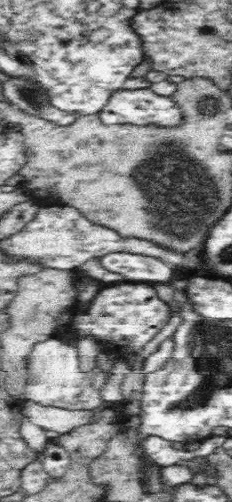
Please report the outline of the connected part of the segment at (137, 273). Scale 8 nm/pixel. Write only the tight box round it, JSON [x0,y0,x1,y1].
[96,254,177,284]

